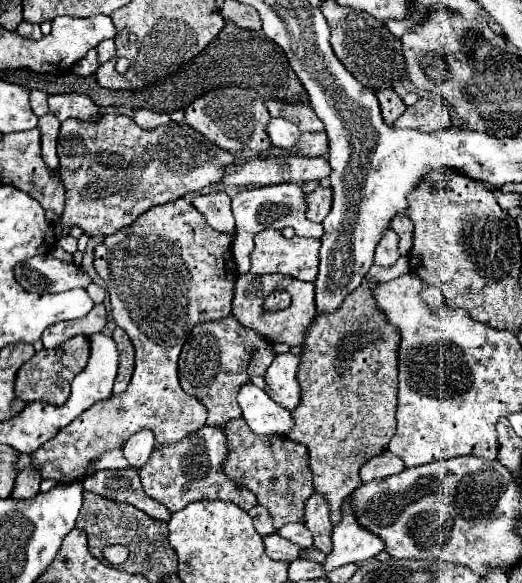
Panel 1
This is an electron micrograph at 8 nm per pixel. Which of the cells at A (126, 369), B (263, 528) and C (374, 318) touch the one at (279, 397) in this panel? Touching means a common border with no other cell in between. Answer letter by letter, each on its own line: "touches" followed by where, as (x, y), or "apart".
A: apart
B: apart
C: touches (297, 383)

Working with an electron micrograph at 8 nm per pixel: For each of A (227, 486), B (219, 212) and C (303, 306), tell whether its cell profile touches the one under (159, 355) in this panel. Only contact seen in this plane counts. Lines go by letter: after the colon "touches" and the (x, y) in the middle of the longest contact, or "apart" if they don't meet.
A: touches (181, 438)
B: touches (208, 223)
C: touches (231, 294)

